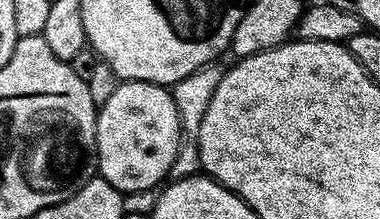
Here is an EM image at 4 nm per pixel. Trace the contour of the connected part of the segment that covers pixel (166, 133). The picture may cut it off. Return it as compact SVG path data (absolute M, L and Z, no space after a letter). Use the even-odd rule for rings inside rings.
M125 80L117 83L114 94L99 105L96 113L98 172L122 194L155 189L161 183L159 180L167 177L179 149L180 119L172 93L165 85Z

